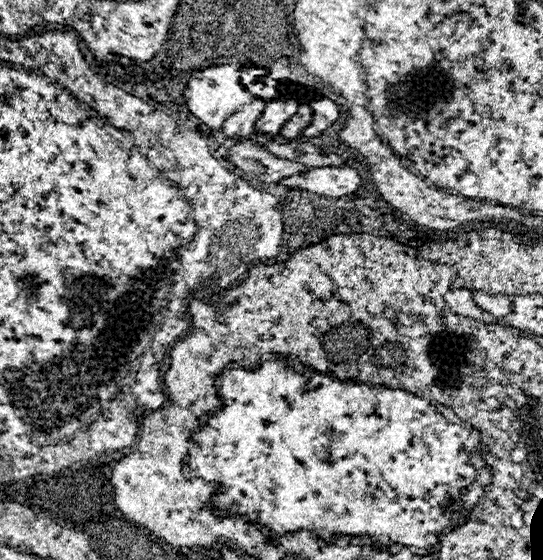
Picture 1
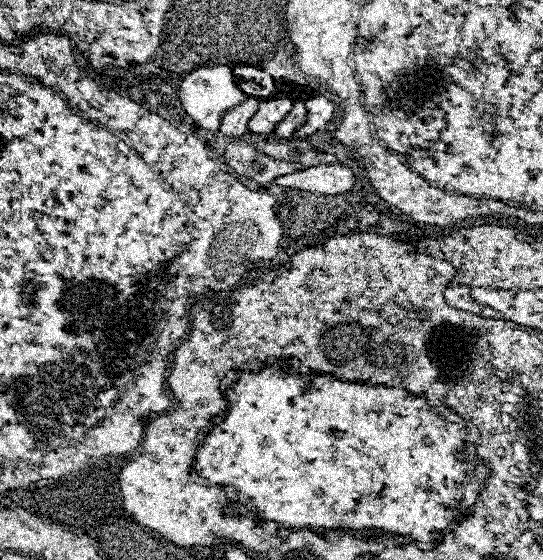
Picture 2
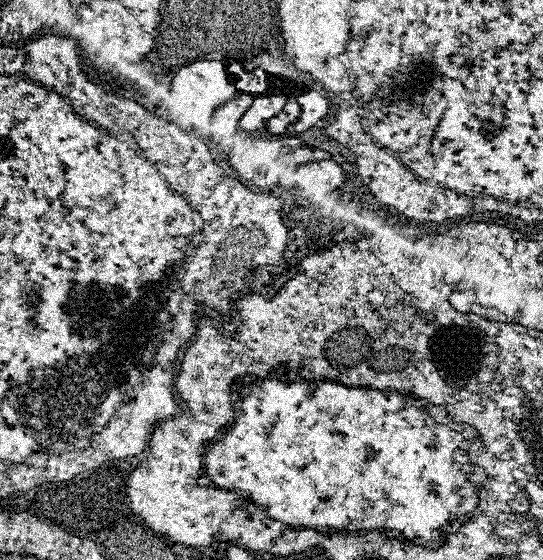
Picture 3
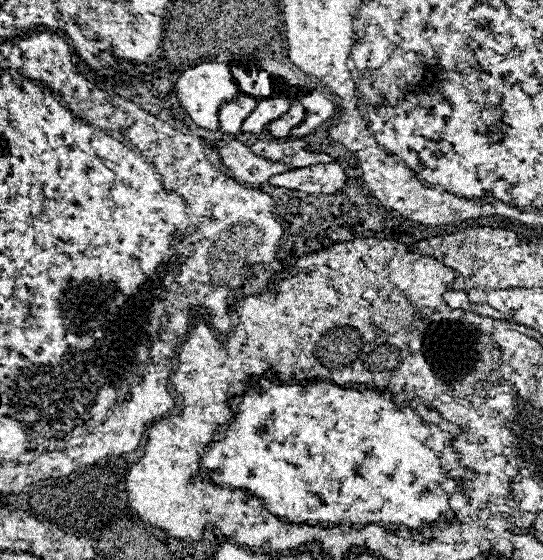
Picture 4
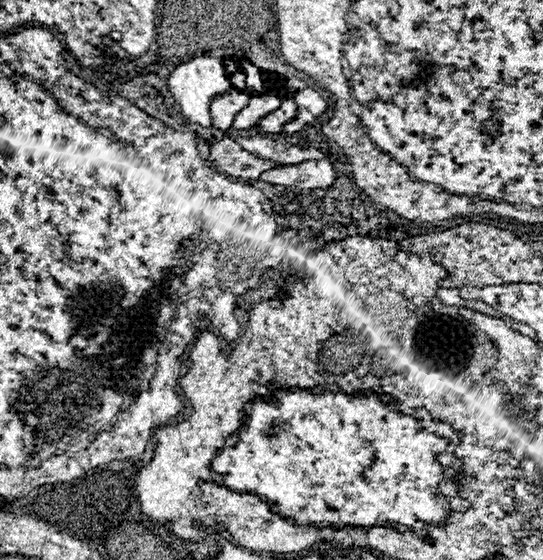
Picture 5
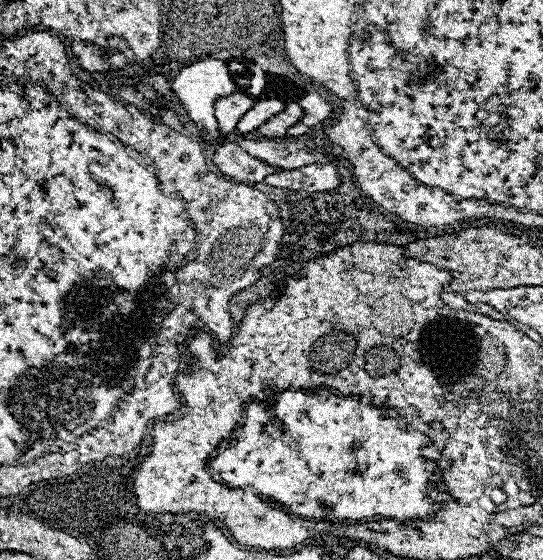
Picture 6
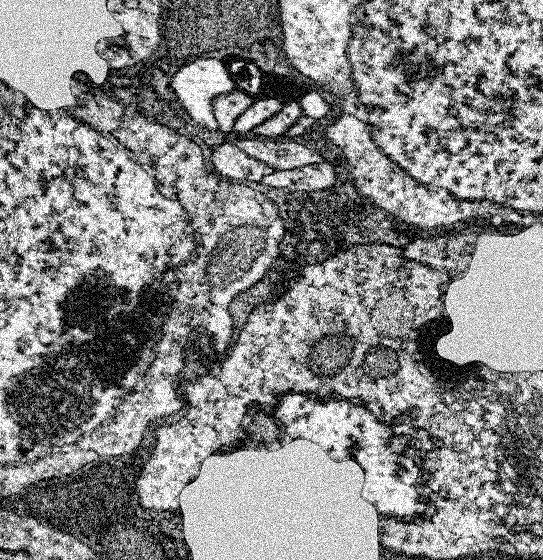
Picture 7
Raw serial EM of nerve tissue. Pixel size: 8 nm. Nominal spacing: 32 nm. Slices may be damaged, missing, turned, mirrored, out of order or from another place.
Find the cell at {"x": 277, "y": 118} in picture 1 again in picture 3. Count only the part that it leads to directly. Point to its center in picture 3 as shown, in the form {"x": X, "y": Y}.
{"x": 254, "y": 119}

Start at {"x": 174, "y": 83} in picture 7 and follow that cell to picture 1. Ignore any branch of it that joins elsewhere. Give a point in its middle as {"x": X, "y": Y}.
{"x": 213, "y": 95}

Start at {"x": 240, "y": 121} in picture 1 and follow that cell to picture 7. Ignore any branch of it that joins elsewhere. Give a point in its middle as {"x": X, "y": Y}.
{"x": 226, "y": 108}

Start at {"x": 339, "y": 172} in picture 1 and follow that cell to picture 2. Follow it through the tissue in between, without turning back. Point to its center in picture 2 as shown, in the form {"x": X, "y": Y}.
{"x": 334, "y": 179}

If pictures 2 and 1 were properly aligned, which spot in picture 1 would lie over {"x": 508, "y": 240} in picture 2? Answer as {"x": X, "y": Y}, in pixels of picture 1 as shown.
{"x": 509, "y": 245}

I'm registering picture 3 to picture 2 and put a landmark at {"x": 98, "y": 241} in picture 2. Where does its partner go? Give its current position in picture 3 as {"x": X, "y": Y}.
{"x": 104, "y": 244}

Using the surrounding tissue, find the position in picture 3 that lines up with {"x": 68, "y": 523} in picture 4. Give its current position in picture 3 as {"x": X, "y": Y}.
{"x": 74, "y": 526}

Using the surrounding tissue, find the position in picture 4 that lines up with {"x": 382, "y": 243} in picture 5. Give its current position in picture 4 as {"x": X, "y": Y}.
{"x": 388, "y": 247}

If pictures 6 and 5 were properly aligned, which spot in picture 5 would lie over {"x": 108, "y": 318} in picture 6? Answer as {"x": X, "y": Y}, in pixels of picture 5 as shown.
{"x": 114, "y": 322}

